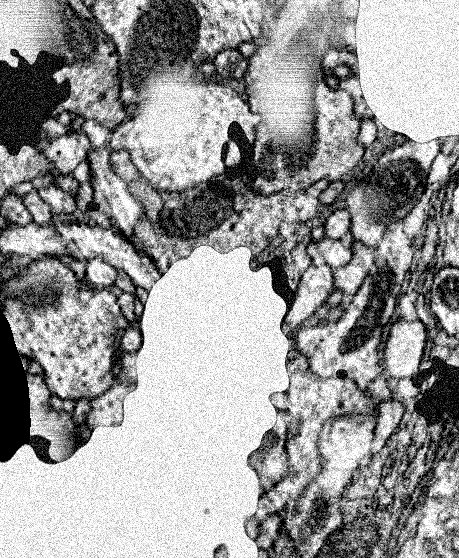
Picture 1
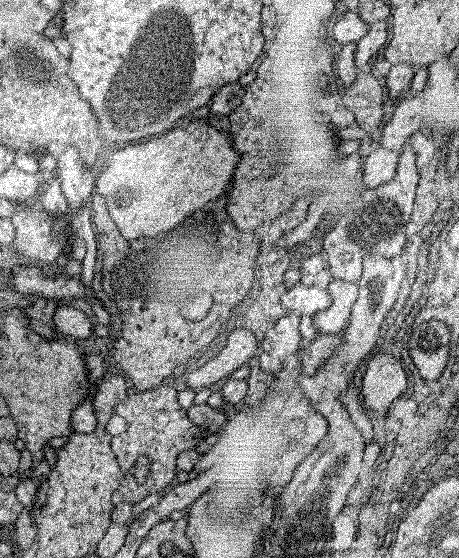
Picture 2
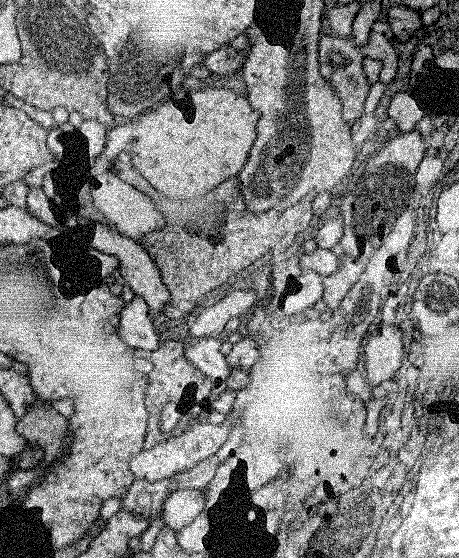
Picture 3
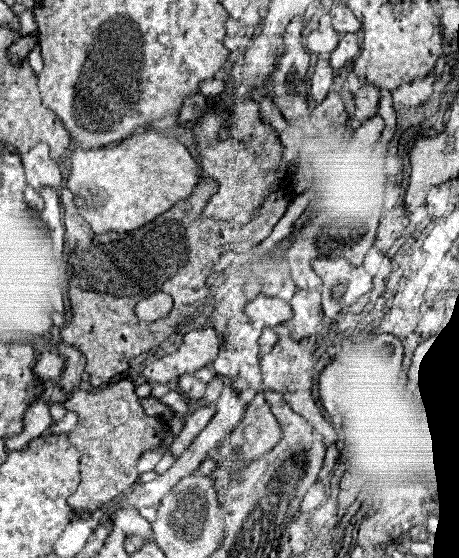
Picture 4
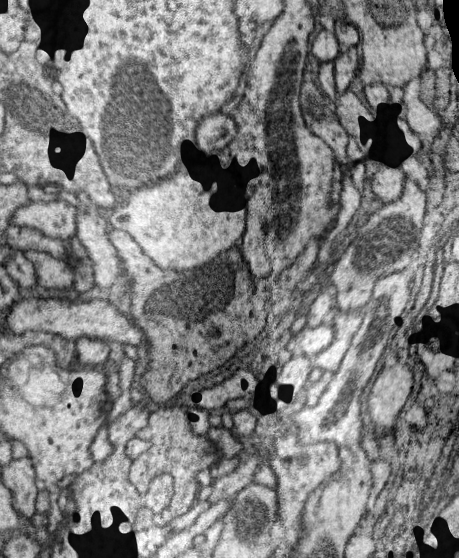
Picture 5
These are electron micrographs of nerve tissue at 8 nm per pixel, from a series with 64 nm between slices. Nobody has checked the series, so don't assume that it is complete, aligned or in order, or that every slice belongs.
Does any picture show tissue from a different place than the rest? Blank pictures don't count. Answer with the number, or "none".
none

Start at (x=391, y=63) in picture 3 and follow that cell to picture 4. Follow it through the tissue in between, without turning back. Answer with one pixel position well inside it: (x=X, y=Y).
(x=330, y=117)

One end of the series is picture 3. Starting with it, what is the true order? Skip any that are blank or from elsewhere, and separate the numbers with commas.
3, 1, 5, 2, 4

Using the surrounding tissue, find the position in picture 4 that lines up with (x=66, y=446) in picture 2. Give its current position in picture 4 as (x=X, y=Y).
(x=21, y=446)

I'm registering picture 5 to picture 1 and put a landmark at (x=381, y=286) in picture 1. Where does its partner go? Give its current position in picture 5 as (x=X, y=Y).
(x=365, y=350)

